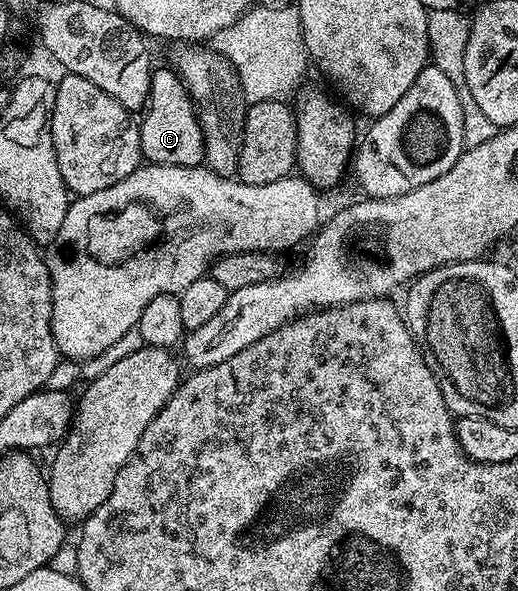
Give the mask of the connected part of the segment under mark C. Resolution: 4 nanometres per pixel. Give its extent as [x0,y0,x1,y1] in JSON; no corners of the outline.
[138,69,206,166]

